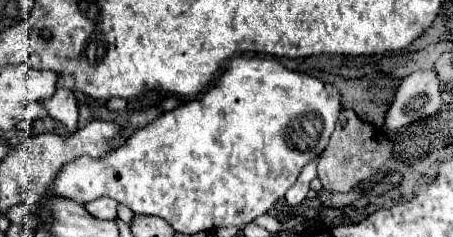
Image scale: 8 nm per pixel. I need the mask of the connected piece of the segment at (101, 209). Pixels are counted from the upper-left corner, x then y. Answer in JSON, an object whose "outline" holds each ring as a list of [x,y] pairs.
{"outline":[[[99,197],[93,203],[85,203],[85,209],[89,215],[97,219],[115,219],[117,217],[117,203],[109,197]]]}

